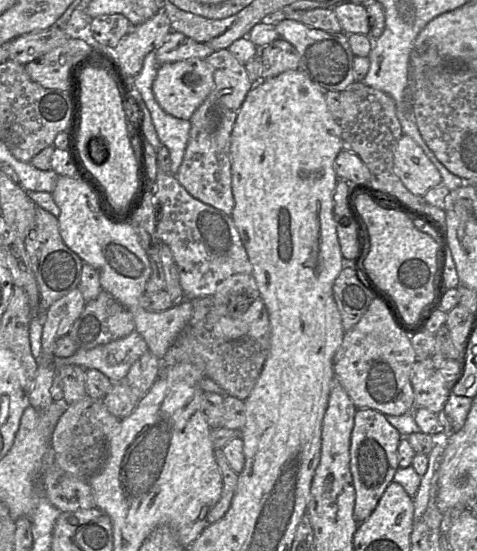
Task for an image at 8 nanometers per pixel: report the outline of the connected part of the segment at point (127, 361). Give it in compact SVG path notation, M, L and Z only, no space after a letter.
M134 330L128 336L105 345L88 350L78 348L77 352L70 357L55 357L53 363L56 373L60 366L78 365L85 371L97 369L112 383L117 383L125 380L134 362L148 350L145 340Z

